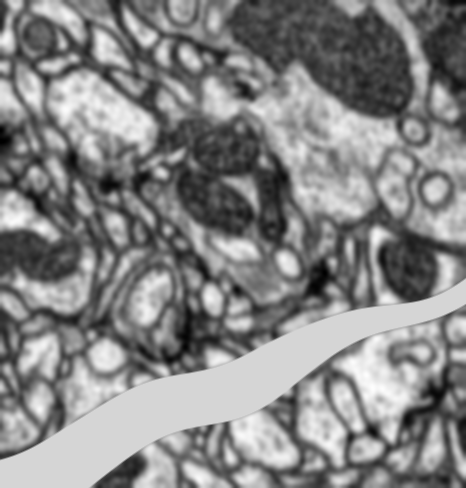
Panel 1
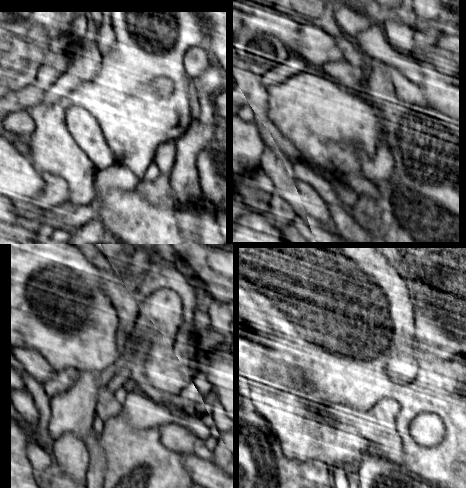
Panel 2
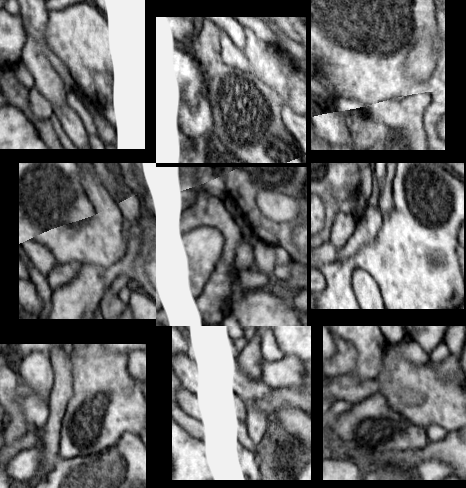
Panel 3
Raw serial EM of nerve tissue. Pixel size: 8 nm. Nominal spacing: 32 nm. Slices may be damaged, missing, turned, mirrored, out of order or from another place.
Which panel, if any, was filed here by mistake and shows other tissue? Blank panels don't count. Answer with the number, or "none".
none

